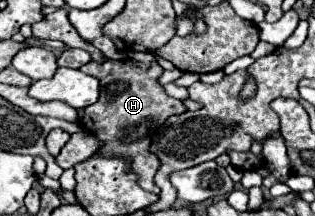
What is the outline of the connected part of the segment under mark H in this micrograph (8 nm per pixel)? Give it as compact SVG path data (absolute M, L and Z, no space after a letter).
M109 60L105 64L89 62L89 64L81 66L81 72L95 76L101 82L99 100L95 104L87 106L79 120L79 126L87 134L93 134L97 140L101 140L101 148L97 150L97 154L105 156L105 158L129 160L129 168L137 176L137 184L147 192L153 192L153 194L161 192L153 182L153 176L157 172L157 158L153 158L153 154L149 154L151 128L155 124L165 122L165 118L169 118L173 114L185 112L185 106L179 100L169 98L163 92L163 86L157 84L157 78L161 76L163 68L155 66L155 64L145 66L145 64L131 62L131 60L125 60L125 62Z

